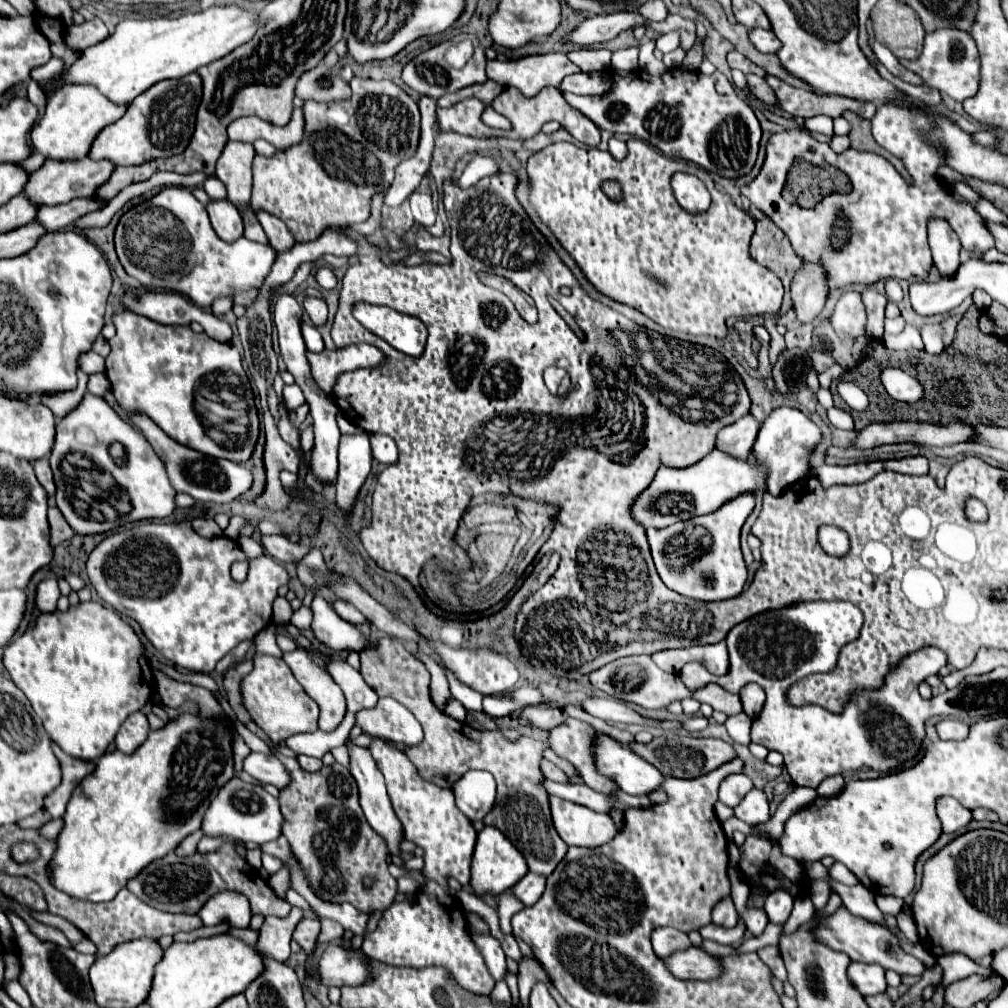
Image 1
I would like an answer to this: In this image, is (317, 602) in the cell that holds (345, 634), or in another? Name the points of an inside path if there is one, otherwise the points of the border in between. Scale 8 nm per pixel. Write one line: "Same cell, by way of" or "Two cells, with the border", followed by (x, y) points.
Same cell, by way of (327, 620)

